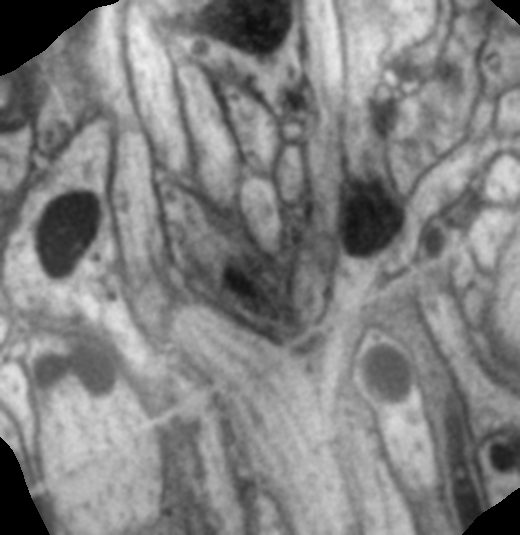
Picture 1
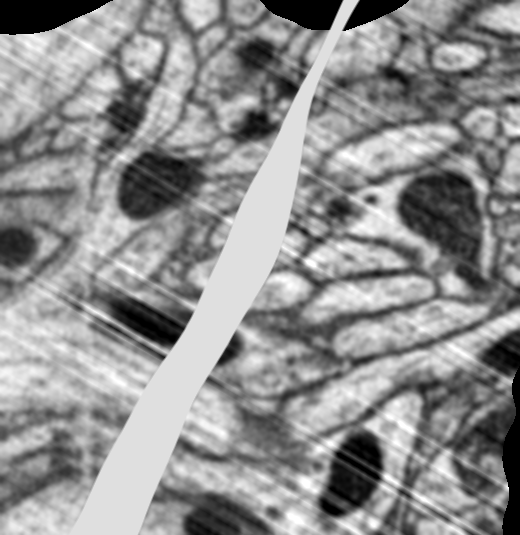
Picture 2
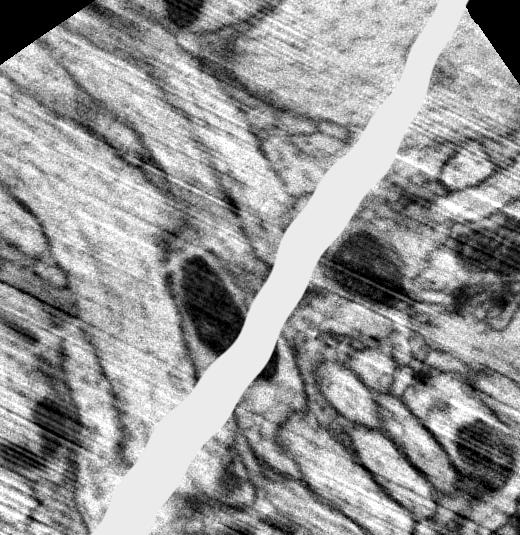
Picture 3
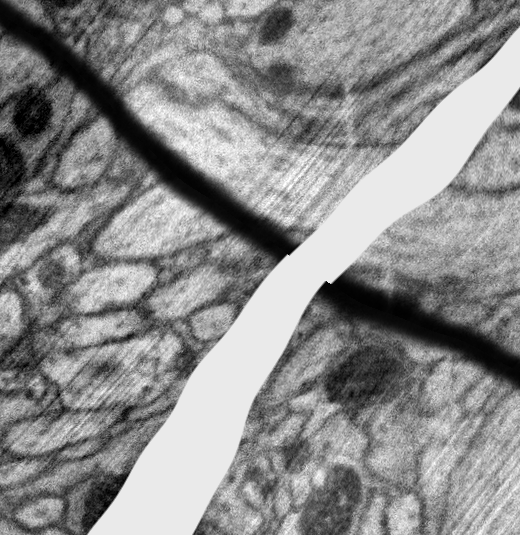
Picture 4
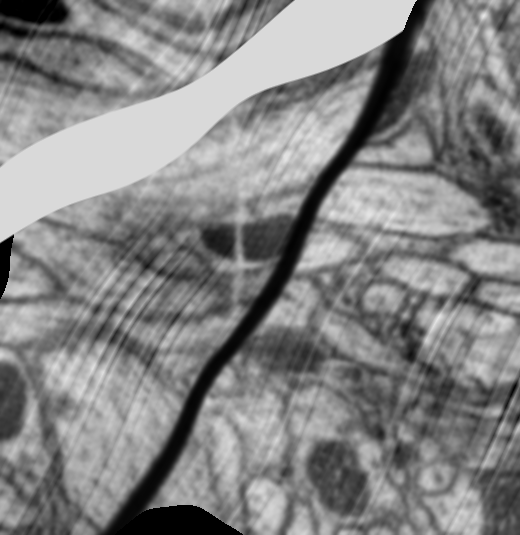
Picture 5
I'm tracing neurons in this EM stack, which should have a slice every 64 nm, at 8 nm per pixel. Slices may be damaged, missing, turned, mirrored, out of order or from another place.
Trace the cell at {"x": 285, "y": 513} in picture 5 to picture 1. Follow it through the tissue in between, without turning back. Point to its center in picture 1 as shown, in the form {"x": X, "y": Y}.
{"x": 506, "y": 175}

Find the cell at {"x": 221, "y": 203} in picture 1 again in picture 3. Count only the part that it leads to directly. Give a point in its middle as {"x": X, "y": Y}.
{"x": 388, "y": 465}

